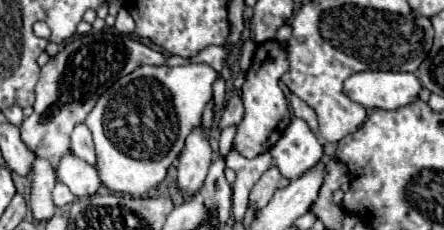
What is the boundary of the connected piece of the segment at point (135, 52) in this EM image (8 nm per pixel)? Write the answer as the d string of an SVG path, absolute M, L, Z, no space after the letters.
M108 28L98 34L72 38L72 42L66 44L54 58L50 58L40 72L40 80L34 90L34 112L20 126L24 144L34 150L34 154L48 158L56 168L58 160L70 152L70 132L76 124L86 120L88 112L104 94L106 86L112 86L120 74L126 76L142 64L162 66L164 62L166 58L160 52Z

